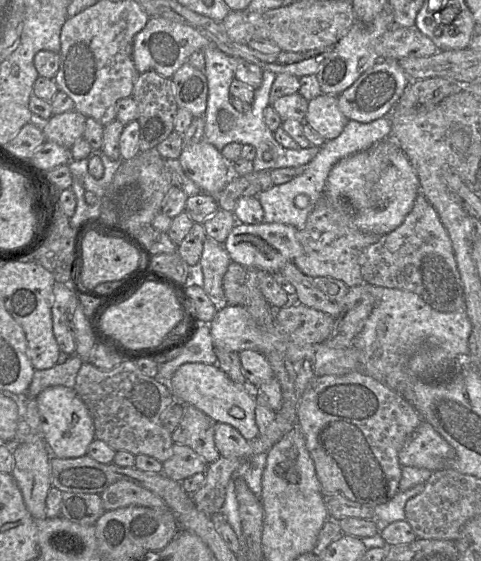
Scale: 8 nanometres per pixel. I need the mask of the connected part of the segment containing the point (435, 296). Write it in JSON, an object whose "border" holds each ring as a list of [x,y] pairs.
{"border":[[[422,194],[417,196],[403,223],[368,246],[359,263],[364,281],[370,285],[410,291],[439,312],[465,310],[451,239],[438,214]]]}

